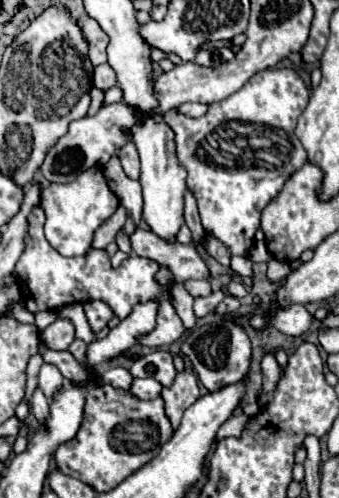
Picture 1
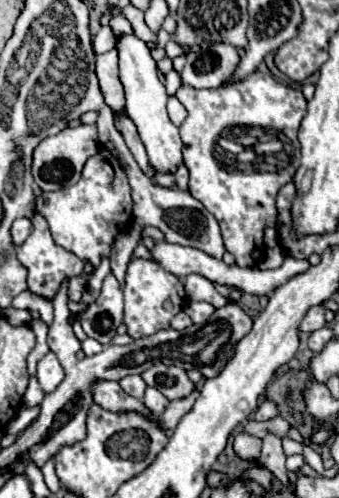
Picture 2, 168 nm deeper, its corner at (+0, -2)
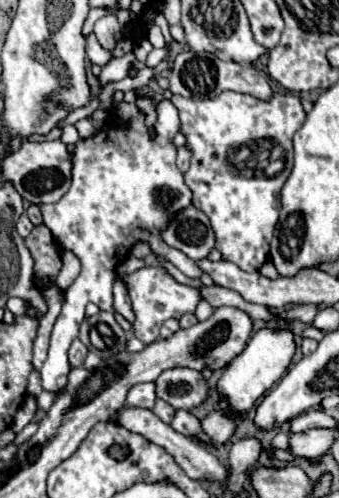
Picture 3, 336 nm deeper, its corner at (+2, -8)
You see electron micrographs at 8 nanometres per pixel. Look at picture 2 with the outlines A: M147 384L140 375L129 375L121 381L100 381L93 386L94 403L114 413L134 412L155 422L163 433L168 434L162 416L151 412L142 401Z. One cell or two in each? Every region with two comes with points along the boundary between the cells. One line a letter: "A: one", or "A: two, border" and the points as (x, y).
A: two, border (118, 382), (127, 393), (141, 399)

